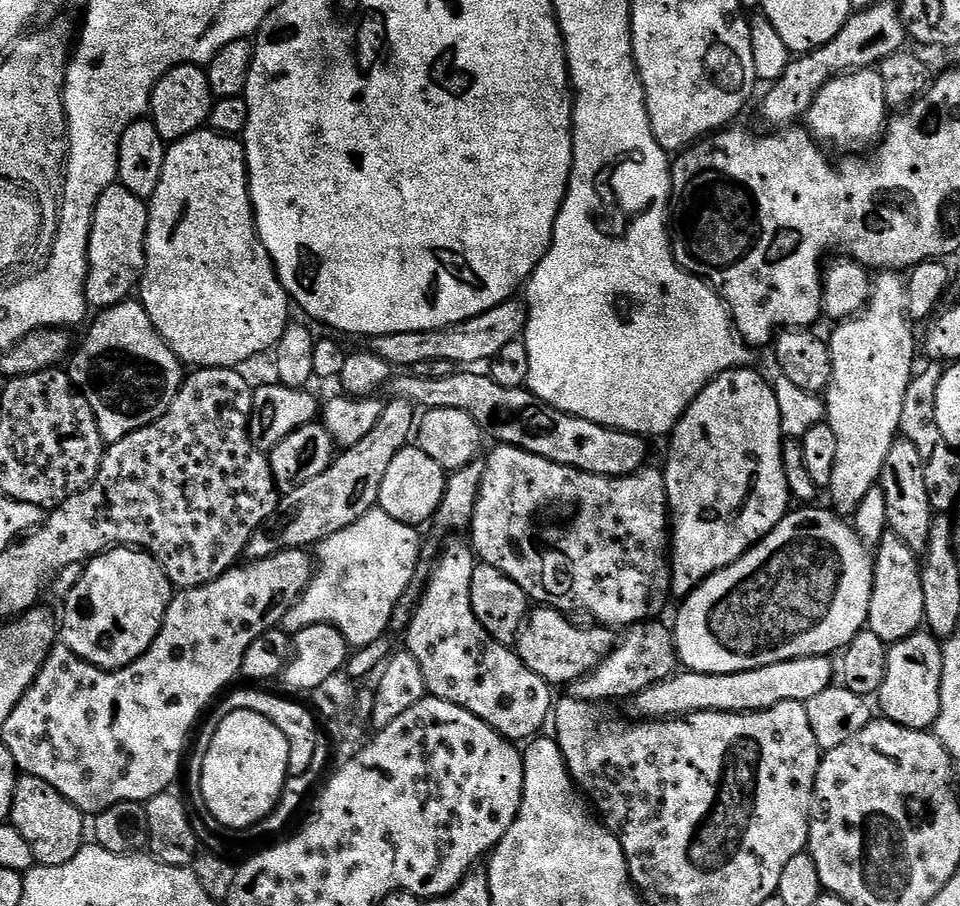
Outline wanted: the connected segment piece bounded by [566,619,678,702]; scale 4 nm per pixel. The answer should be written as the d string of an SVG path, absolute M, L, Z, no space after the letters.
M659 619L646 620L643 624L629 624L617 639L616 647L592 672L567 685L567 695L576 700L624 700L637 696L642 690L654 686L660 680L675 676L678 671L676 642L671 627L660 624Z

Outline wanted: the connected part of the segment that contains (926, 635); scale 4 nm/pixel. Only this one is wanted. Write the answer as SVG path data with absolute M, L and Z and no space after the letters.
M927 630L918 631L910 638L891 645L888 650L886 682L882 682L878 693L880 708L884 711L881 713L898 726L906 726L919 732L931 729L940 713L943 661L944 649L941 641Z

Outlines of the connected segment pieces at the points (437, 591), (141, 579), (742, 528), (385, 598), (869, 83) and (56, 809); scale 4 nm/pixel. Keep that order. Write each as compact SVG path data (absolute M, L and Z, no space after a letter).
M467 543L445 546L444 557L431 569L424 595L408 623L406 650L422 666L428 695L470 710L510 741L527 742L547 720L549 723L554 708L553 689L509 645L490 638L482 622L474 618L470 582L477 563Z
M112 546L108 551L93 556L84 565L84 573L78 584L63 601L62 643L78 658L99 668L115 670L132 664L154 642L164 621L166 610L174 595L172 584L166 578L162 566L148 552L127 546Z
M745 366L731 368L725 372L719 372L705 388L693 398L690 407L684 411L684 417L677 422L676 427L670 433L668 444L668 461L662 464L664 485L668 495L668 511L670 513L670 563L672 565L672 596L683 598L689 596L692 591L700 587L708 576L714 575L718 570L738 562L738 558L746 555L751 548L760 541L763 536L769 536L782 522L782 518L790 511L790 497L788 483L786 482L786 470L782 470L782 446L786 439L782 430L782 422L778 418L778 398L775 387L760 372L755 372L755 367Z
M379 506L372 509L358 522L330 534L330 538L320 541L314 548L314 571L312 581L306 590L296 599L294 606L284 616L282 625L285 632L295 634L306 626L329 624L338 629L342 638L346 638L349 649L357 650L369 646L370 642L382 638L389 631L396 604L406 592L406 586L416 573L416 565L421 563L420 536L413 525L398 522L390 518Z
M857 68L854 72L835 76L822 86L808 111L806 127L821 145L829 149L864 148L881 139L889 112L879 71L876 68Z
M21 775L16 781L14 802L10 822L26 838L30 850L34 850L37 865L62 866L74 858L86 843L84 837L85 813L74 807L50 782L42 782L42 778Z

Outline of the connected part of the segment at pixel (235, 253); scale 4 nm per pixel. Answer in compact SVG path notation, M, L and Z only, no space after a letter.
M201 130L167 145L162 178L158 178L158 190L148 204L144 275L138 285L138 299L170 350L193 369L244 366L240 364L263 352L271 353L280 343L290 323L290 297L256 229L248 193L248 163L239 139Z

